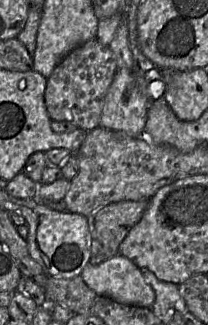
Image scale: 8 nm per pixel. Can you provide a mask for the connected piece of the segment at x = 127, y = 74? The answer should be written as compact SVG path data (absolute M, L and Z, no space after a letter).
M135 62L132 70L118 68L104 100L100 126L122 131L133 137L141 137L147 123L149 106L150 100L145 95L144 76L141 71L136 70Z

